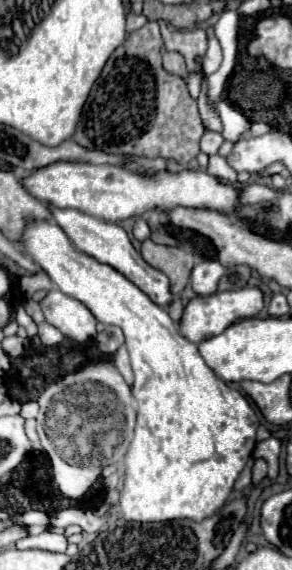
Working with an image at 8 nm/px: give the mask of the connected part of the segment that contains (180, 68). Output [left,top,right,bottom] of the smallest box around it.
[163,52,187,76]

